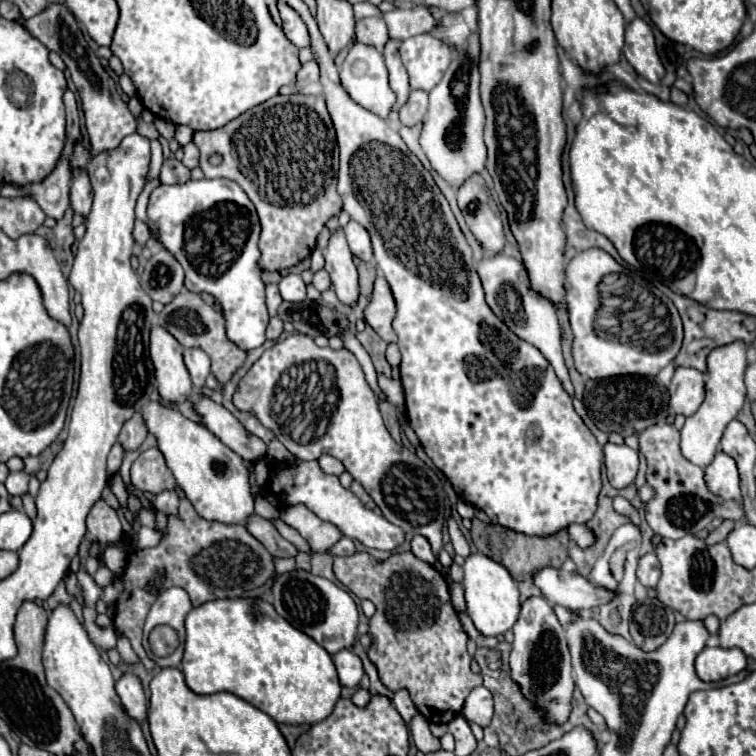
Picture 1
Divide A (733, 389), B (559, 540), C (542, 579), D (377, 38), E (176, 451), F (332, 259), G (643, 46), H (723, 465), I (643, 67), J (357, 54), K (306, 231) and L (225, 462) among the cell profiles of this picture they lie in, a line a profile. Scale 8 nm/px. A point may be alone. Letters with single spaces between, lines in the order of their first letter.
A
B
C
D
E L
F
G I
H
J
K

